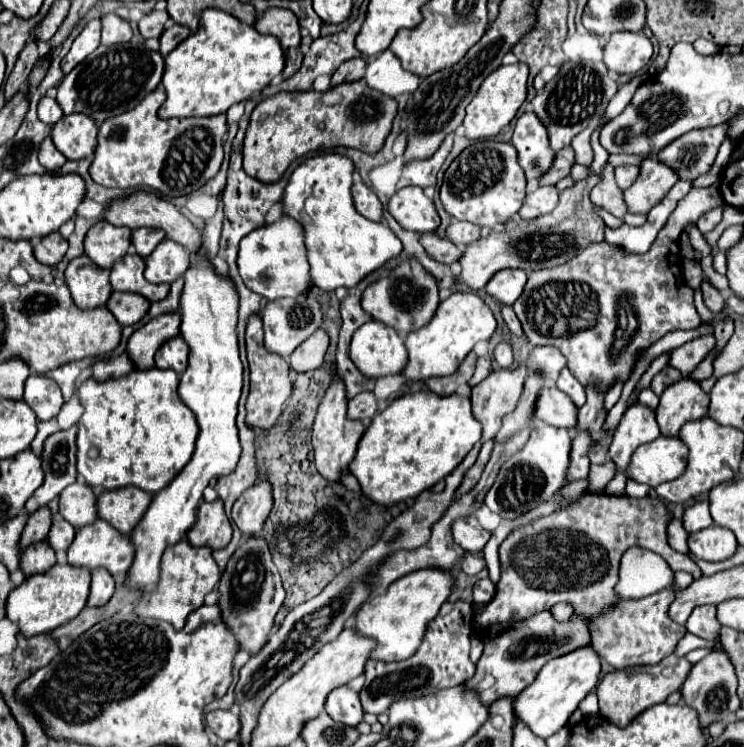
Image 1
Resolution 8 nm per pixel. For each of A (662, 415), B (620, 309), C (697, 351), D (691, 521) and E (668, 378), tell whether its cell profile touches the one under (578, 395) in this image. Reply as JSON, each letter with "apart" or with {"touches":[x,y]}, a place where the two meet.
{"A":"apart","B":{"touches":[575,376]},"C":"apart","D":"apart","E":"apart"}

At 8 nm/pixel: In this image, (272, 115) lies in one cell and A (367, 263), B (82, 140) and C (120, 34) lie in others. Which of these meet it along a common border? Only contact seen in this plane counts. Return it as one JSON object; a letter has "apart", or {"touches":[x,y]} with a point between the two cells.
{"A":{"touches":[318,151]},"B":"apart","C":"apart"}

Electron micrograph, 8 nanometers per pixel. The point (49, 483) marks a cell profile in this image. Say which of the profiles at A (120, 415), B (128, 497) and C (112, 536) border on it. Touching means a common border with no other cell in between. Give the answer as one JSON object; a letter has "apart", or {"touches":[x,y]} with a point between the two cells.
{"A":{"touches":[76,452]},"B":"apart","C":"apart"}

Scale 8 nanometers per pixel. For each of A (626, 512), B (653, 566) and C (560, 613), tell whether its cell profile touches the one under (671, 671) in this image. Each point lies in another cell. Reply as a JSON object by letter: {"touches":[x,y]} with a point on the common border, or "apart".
{"A":{"touches":[645,665]},"B":"apart","C":"apart"}

